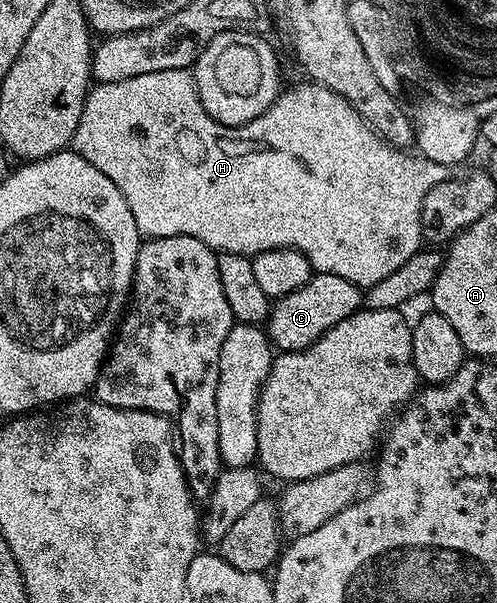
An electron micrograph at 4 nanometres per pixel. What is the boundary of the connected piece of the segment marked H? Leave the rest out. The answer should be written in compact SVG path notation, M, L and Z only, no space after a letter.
M190 68L176 70L156 70L152 74L136 74L136 78L124 78L120 82L95 83L86 93L84 110L80 114L80 122L76 126L76 134L72 141L73 151L79 152L84 159L92 162L100 174L108 174L112 182L124 194L124 202L128 202L128 210L132 210L132 218L136 218L136 226L143 237L155 236L191 236L204 242L215 253L240 254L253 257L264 250L277 248L297 248L308 258L311 269L315 273L336 274L336 278L348 278L360 289L376 286L383 278L388 278L392 270L400 270L412 254L423 247L422 238L422 203L424 194L432 190L442 180L451 179L452 172L447 165L437 164L401 148L387 144L382 137L362 121L358 111L340 94L328 90L313 82L298 84L295 88L283 91L252 122L242 124L238 128L222 125L209 116L198 97L197 83Z

